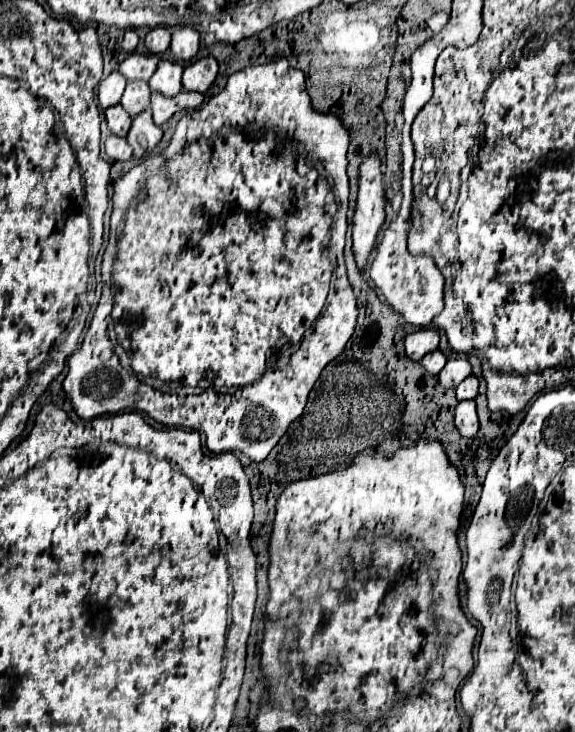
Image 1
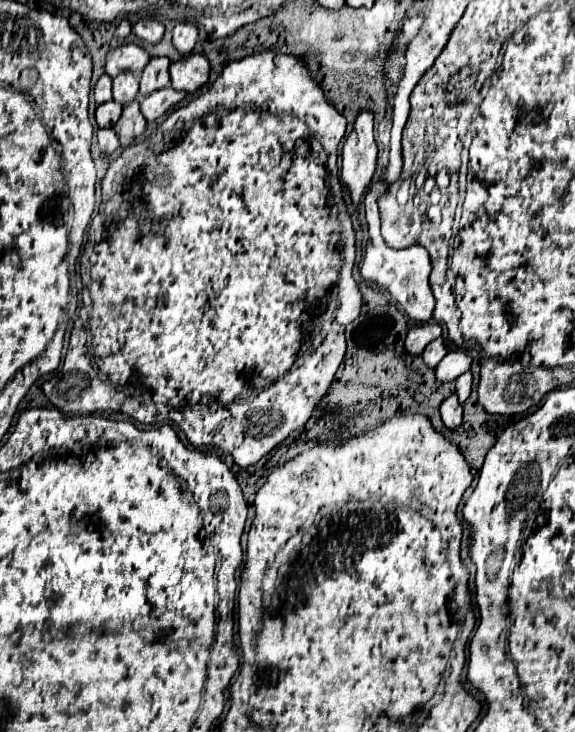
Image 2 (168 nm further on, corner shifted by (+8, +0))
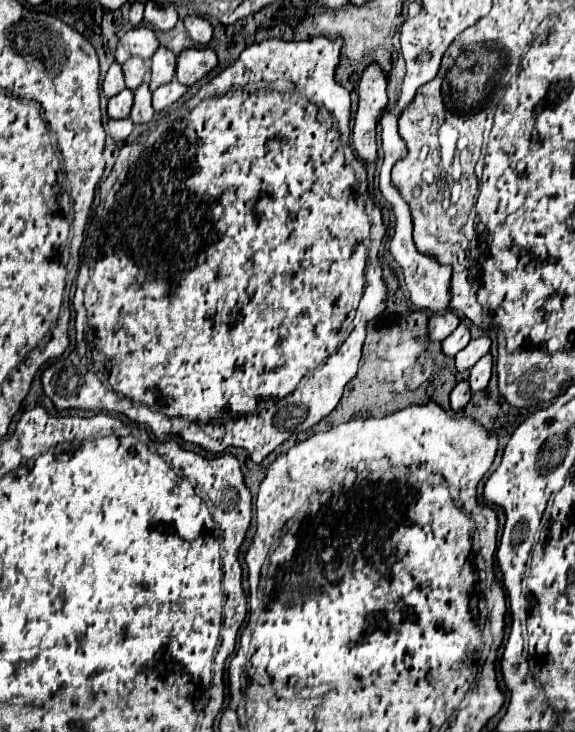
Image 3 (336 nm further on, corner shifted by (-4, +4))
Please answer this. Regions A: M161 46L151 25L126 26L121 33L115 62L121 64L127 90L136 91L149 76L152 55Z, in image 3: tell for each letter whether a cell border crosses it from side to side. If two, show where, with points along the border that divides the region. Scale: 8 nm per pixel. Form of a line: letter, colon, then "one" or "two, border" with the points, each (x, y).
A: two, border (149, 62), (141, 57), (132, 56), (121, 65)

